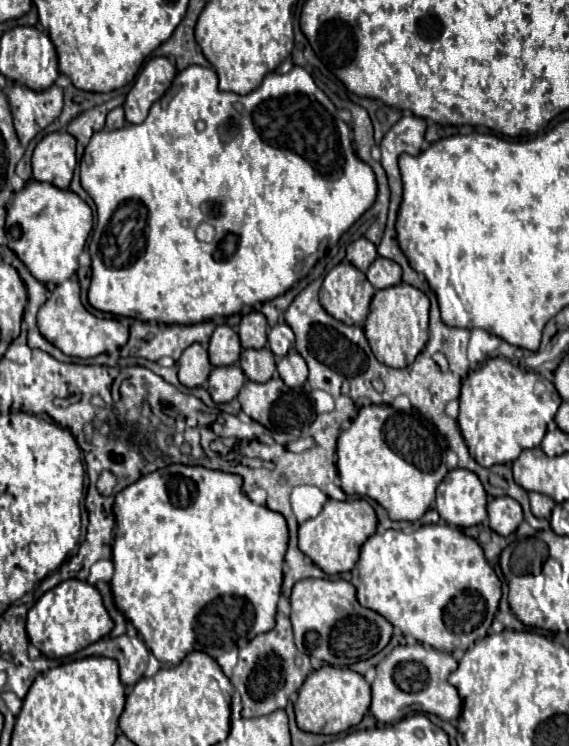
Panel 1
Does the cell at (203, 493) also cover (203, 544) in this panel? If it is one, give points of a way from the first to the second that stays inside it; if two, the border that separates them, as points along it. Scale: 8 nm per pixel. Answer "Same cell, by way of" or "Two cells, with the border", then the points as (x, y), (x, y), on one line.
Same cell, by way of (205, 519)

